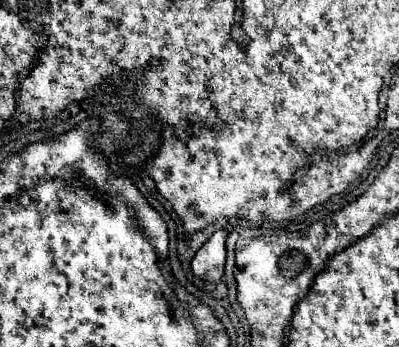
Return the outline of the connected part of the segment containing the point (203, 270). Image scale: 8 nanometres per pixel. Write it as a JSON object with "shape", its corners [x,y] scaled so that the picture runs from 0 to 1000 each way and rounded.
{"shape":[[[549,657],[534,669],[534,680],[504,709],[504,720],[479,749],[479,778],[489,795],[539,813],[559,795],[564,772],[564,692],[574,680],[574,663]]]}

